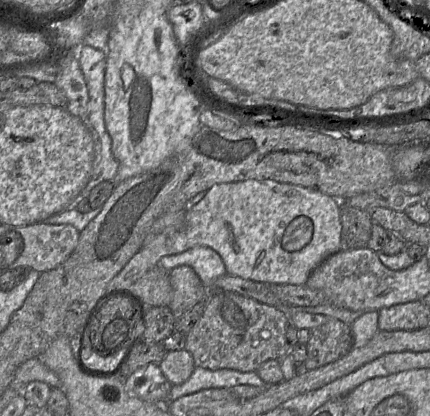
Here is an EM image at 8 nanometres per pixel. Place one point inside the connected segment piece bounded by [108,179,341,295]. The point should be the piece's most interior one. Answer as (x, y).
(270, 232)

